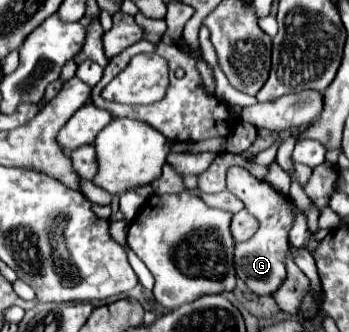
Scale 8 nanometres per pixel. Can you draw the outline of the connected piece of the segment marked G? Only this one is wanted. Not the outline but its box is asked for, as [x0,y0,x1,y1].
[228,167,292,295]

